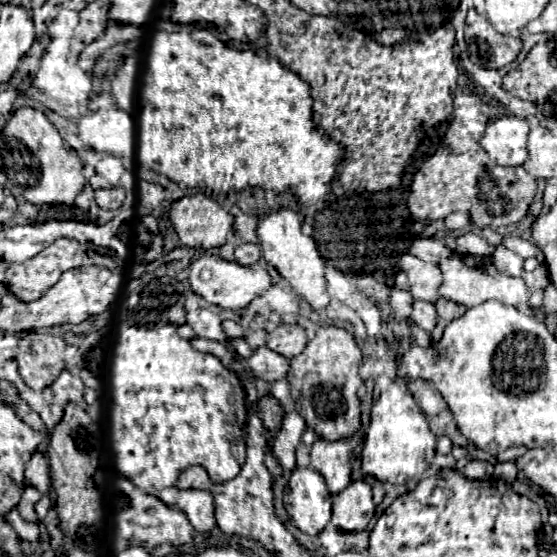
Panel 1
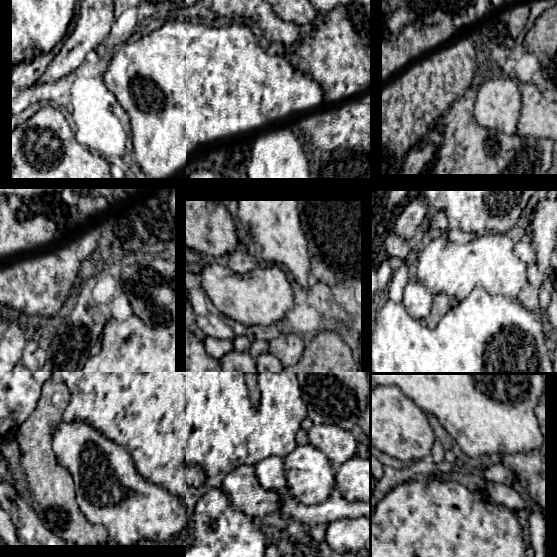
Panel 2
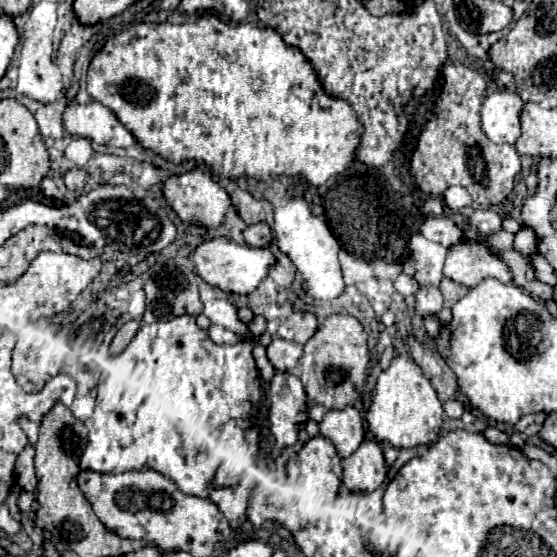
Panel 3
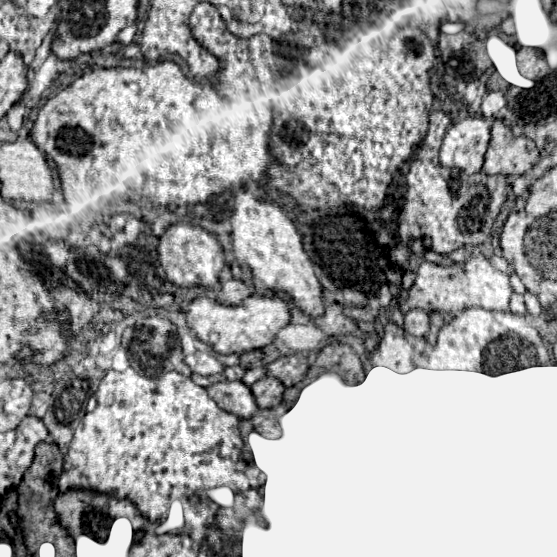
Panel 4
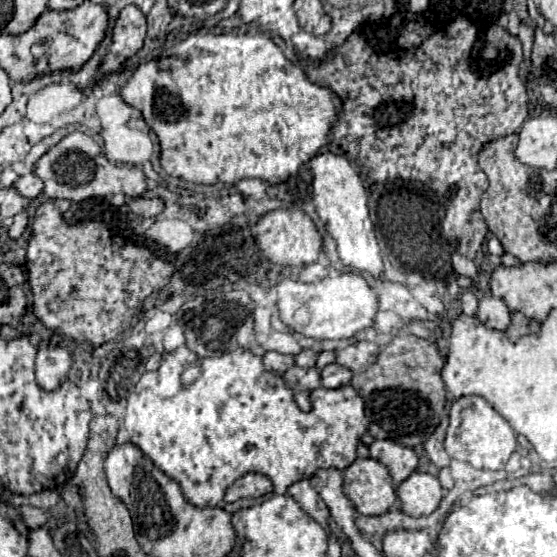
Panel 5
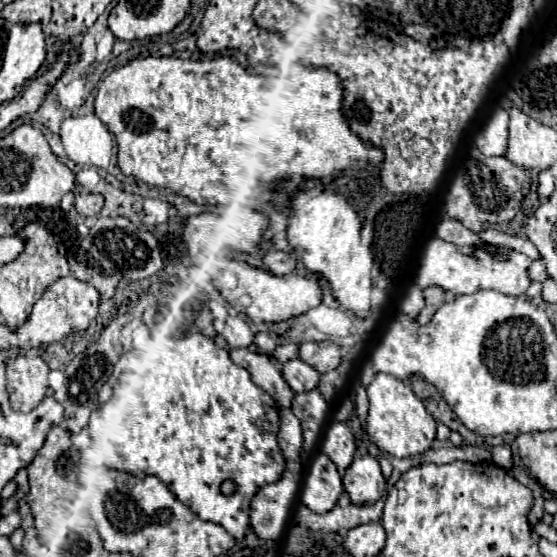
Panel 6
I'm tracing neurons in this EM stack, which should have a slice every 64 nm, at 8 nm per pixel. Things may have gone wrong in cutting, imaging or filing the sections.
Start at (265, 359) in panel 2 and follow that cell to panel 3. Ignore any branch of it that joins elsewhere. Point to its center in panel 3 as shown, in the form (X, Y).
(283, 356)

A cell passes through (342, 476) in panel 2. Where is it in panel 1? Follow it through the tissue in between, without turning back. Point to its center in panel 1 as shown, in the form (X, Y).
(353, 510)

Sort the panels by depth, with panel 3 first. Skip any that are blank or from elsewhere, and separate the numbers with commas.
3, 1, 6, 4, 2, 5

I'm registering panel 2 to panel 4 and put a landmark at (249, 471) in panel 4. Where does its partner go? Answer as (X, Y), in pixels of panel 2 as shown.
(253, 445)

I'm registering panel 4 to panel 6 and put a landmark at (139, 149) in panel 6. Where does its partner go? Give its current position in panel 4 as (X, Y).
(86, 173)

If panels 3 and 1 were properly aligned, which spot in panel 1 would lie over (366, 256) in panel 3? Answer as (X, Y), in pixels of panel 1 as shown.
(355, 276)

